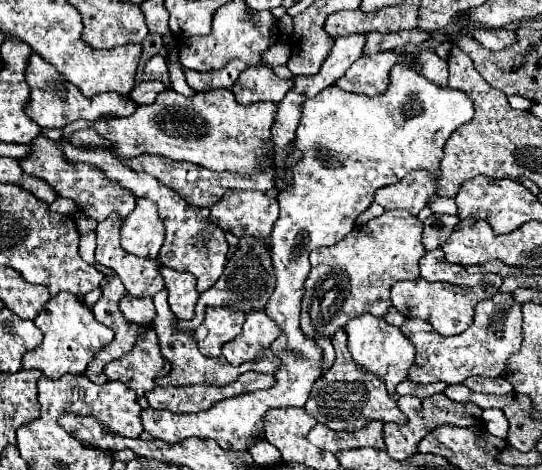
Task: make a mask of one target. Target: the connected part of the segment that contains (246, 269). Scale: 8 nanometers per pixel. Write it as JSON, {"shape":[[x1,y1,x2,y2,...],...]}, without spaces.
{"shape":[[255,236,239,238,239,244,233,252,233,256,227,260,221,278,215,282,213,288,199,294,199,300,195,306,195,316,191,320,183,320,183,322,179,320,175,328,181,332,195,332,201,326,203,314,209,306,229,306,229,308,245,312,245,314,265,310,265,306,275,290,275,282,277,282,277,276,273,270,271,248,261,238,255,238]]}

